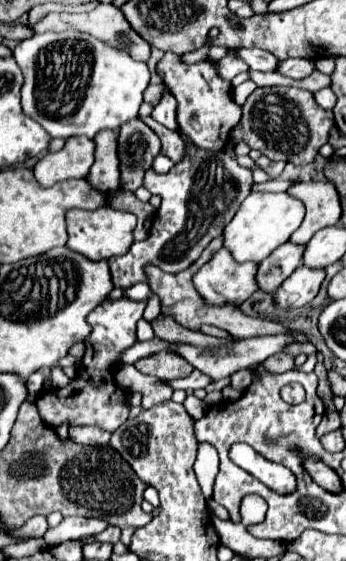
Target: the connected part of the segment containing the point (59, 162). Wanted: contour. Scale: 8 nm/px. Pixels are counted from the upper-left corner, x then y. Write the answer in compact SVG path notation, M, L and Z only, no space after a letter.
M71 137L65 147L57 153L47 153L35 165L35 179L43 187L51 187L59 181L67 179L83 179L87 177L93 165L95 143L87 137Z

